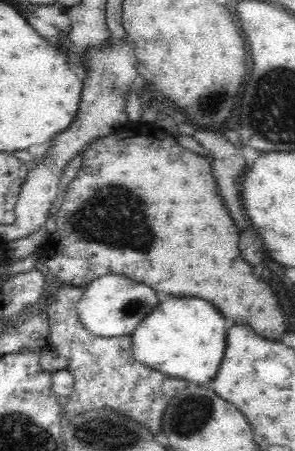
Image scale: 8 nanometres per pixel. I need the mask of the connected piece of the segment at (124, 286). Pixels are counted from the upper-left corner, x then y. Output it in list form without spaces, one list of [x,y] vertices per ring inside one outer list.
[[[101,276],[92,280],[84,288],[84,293],[77,303],[76,310],[79,321],[92,335],[113,338],[131,335],[139,321],[143,320],[151,308],[155,308],[157,296],[151,288],[127,280],[125,276]]]

